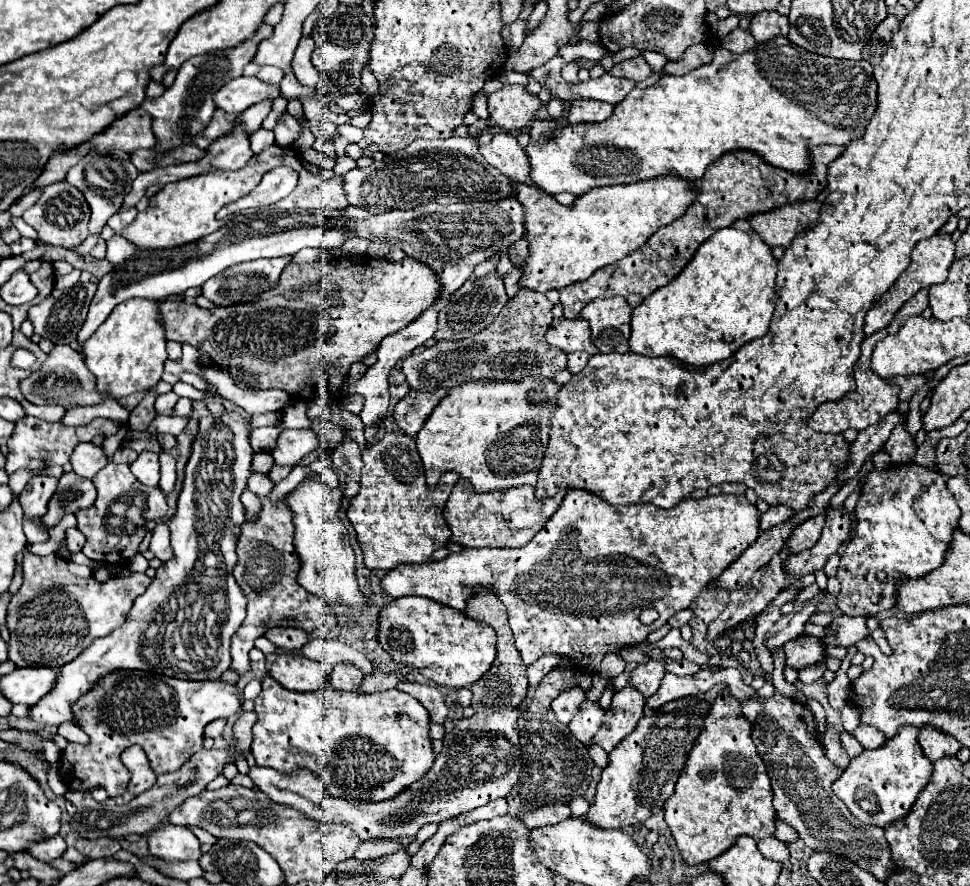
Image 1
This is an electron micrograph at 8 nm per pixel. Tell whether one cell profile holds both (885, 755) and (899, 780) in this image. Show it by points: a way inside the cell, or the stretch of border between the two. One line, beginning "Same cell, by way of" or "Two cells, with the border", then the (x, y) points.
Same cell, by way of (897, 776)

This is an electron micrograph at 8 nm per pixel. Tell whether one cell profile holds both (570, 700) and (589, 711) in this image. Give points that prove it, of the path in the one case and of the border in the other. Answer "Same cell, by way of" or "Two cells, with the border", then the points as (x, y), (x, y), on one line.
Two cells, with the border (567, 727), (570, 725), (572, 718), (579, 712), (580, 706), (586, 699)

